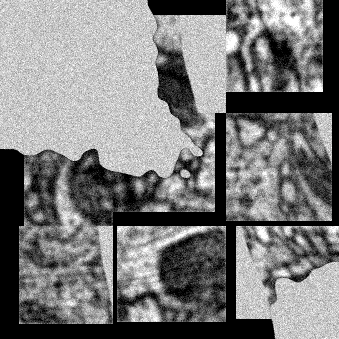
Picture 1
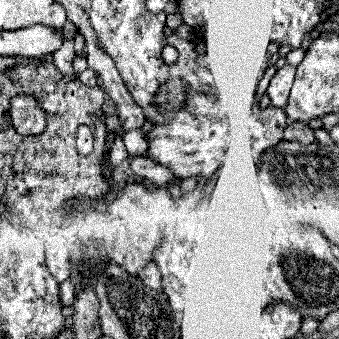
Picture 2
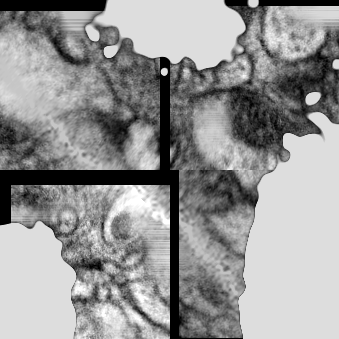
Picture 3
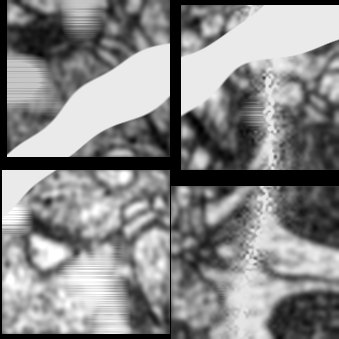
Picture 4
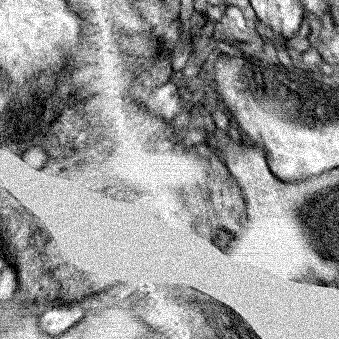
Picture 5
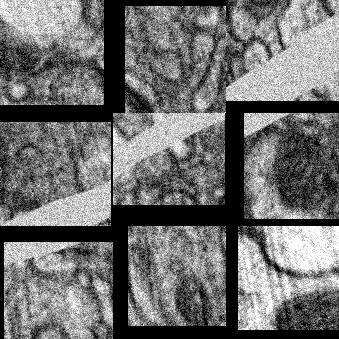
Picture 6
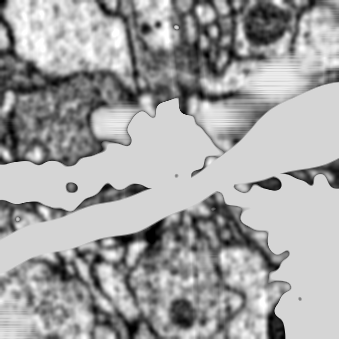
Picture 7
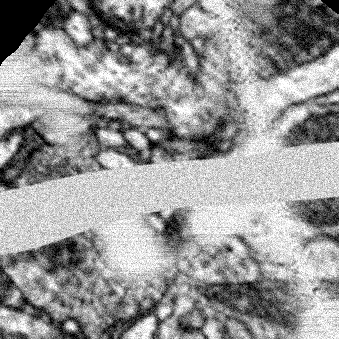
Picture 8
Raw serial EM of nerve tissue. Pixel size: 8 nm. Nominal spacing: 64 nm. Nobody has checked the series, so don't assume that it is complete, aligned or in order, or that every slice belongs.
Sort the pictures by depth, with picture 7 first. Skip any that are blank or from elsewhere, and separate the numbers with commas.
7, 3, 6, 5, 4, 1, 8, 2

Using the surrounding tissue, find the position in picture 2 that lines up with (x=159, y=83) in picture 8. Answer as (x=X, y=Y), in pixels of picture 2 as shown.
(x=178, y=102)

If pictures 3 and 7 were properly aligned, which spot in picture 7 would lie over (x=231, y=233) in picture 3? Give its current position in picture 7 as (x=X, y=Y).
(x=225, y=264)

